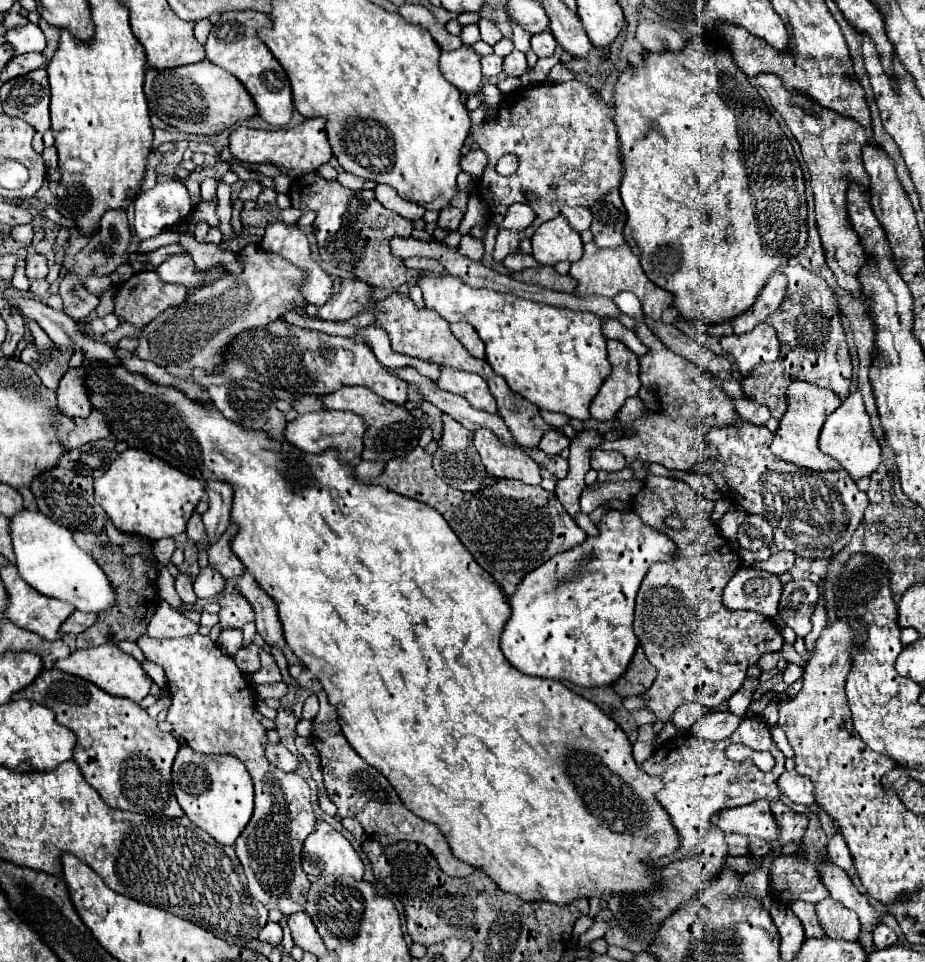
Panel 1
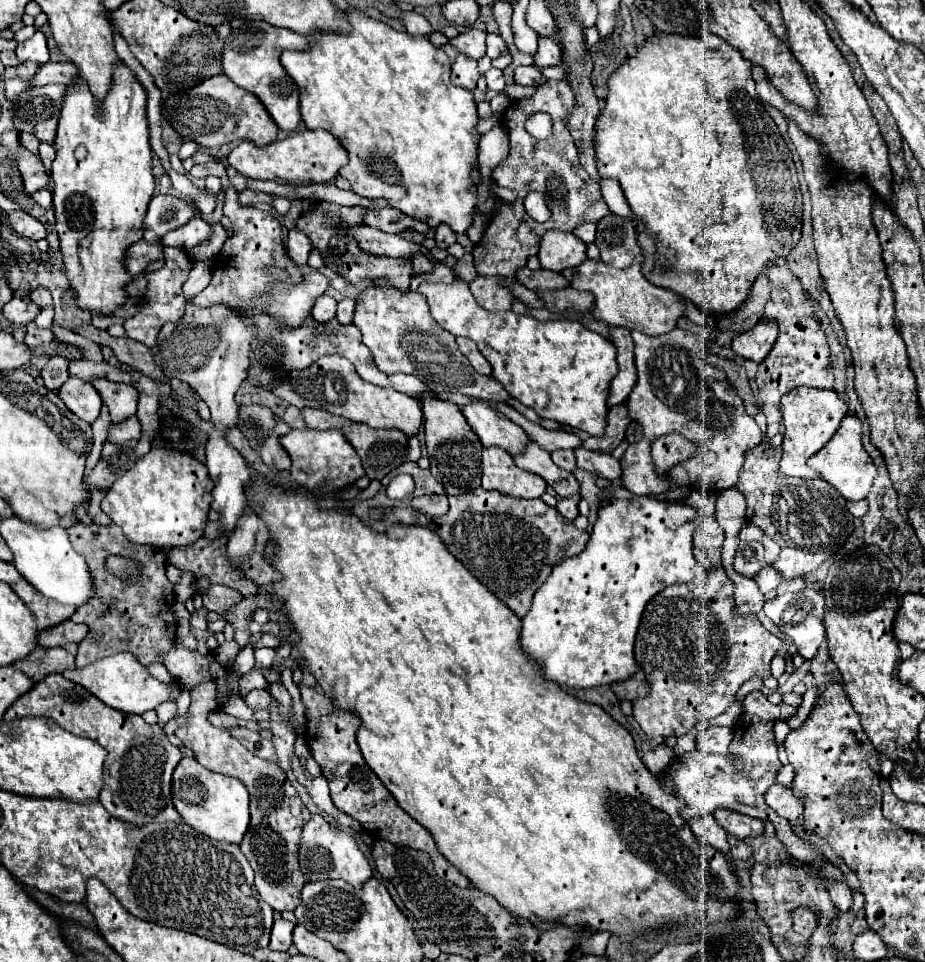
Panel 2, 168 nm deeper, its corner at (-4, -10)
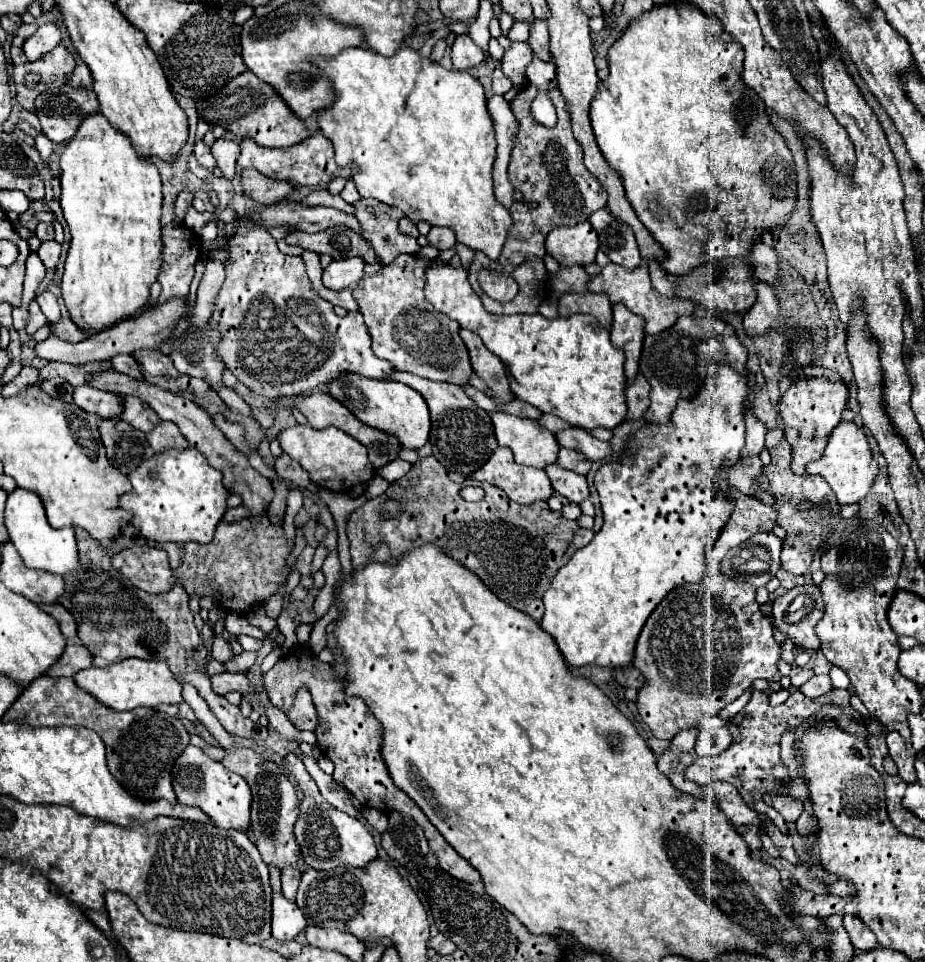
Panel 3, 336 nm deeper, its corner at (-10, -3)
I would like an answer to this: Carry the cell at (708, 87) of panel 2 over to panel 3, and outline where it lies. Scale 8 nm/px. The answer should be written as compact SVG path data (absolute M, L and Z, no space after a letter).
M689 2L681 4L663 4L655 6L649 12L643 12L639 20L631 20L621 38L609 48L607 54L609 64L609 76L599 82L597 94L591 102L591 124L597 138L597 144L605 156L605 160L621 174L627 198L637 212L639 220L647 226L647 230L653 234L653 238L665 248L665 260L661 262L667 272L681 276L691 272L697 266L703 266L711 260L719 260L723 256L739 256L747 258L751 254L751 248L755 240L761 238L763 230L783 224L787 214L795 208L795 164L793 156L783 142L783 138L773 130L773 126L767 120L767 114L763 112L763 102L741 82L741 70L743 70L743 50L731 36L723 32L723 26L719 20L711 20L709 16L703 16L699 8L693 8Z

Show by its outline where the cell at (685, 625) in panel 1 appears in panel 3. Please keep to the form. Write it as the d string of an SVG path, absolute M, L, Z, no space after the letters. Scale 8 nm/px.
M731 492L733 496L733 514L727 526L723 528L719 540L713 549L705 554L706 573L697 584L683 584L671 590L663 602L647 618L635 646L633 666L645 676L645 684L637 694L637 710L643 722L649 726L655 738L673 738L681 730L693 728L703 716L715 716L729 702L737 700L745 690L753 688L753 682L765 678L769 682L779 682L781 674L777 662L781 658L781 644L773 638L773 626L769 618L759 610L755 600L755 588L747 582L729 580L718 569L726 553L733 547L747 542L759 532L773 532L777 528L777 512L759 502L755 496L743 496Z

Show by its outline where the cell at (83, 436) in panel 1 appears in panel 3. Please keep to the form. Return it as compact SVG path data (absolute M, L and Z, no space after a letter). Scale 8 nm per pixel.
M161 422L161 426L157 426L153 432L149 432L147 440L149 440L151 448L155 448L155 452L167 450L167 448L189 448L189 442L179 432L179 428L175 424L167 424L167 422Z

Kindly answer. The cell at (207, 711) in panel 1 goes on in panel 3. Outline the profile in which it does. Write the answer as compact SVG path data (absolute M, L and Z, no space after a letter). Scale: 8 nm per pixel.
M241 744L235 746L233 752L227 752L227 758L223 760L223 766L231 772L237 772L243 776L253 792L253 804L251 804L251 826L257 836L257 848L267 864L275 864L279 868L283 866L297 866L299 858L299 846L293 836L293 824L299 816L299 796L295 786L291 784L289 776L281 766L275 762L265 762L261 756L257 756L251 748L243 748Z

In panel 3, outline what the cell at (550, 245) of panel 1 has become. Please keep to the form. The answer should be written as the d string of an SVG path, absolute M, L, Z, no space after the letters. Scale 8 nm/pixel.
M581 222L569 228L555 228L545 242L547 254L551 254L561 266L595 262L599 248L599 236L589 222Z

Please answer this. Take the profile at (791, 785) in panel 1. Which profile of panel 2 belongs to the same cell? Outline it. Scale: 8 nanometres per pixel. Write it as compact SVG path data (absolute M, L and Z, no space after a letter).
M773 783L773 787L769 787L769 791L765 793L765 801L777 815L785 817L789 823L795 823L803 815L803 801L793 793L791 787Z

